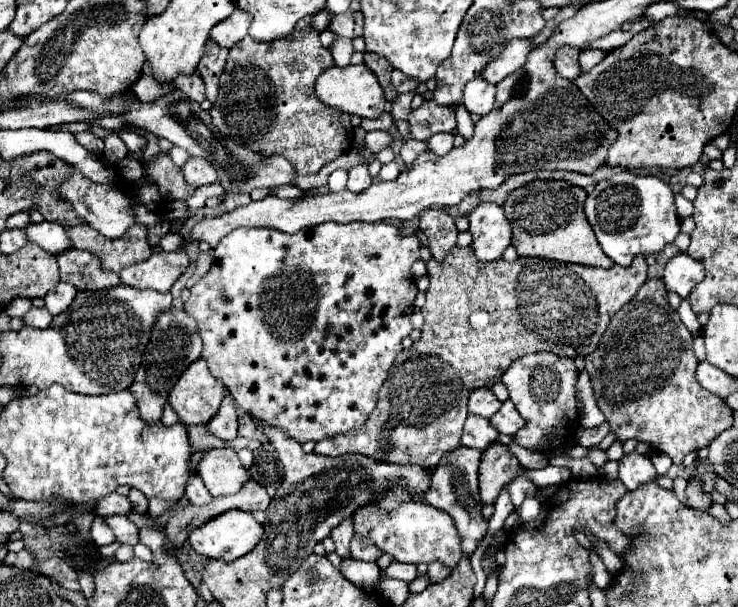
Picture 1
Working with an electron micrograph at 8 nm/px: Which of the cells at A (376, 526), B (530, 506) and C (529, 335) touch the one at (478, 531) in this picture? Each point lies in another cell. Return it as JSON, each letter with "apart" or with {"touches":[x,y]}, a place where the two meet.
{"A":{"touches":[446,512]},"B":"apart","C":{"touches":[444,454]}}

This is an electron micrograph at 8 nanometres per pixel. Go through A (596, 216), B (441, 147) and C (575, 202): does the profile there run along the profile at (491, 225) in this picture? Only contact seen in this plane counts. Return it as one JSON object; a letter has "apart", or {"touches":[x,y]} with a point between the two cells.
{"A":"apart","B":"apart","C":{"touches":[510,223]}}

